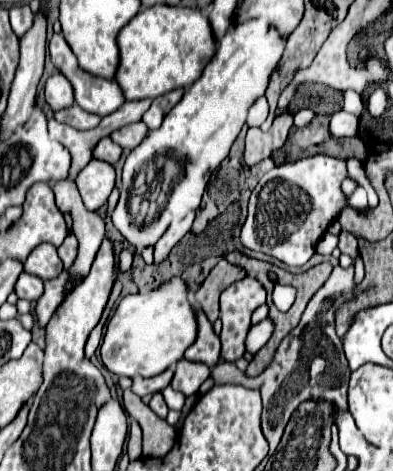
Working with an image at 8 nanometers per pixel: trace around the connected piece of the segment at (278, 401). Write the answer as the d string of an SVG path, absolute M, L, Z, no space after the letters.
M333 267L331 277L327 279L327 283L313 295L313 299L309 301L301 323L293 329L291 335L287 335L277 353L275 353L275 361L271 363L271 367L267 367L265 373L261 373L259 377L245 377L245 373L241 373L233 363L219 363L213 371L211 371L211 379L215 385L227 385L227 383L239 383L247 389L259 389L261 391L261 399L263 399L263 435L269 441L269 455L275 453L283 429L291 417L291 413L297 409L297 405L301 401L305 401L307 397L313 395L313 391L321 389L321 399L335 399L337 407L341 411L345 411L347 405L347 389L349 389L349 377L351 377L351 369L347 363L347 357L343 353L343 341L339 337L335 337L335 311L351 301L355 297L355 277L353 277L353 267Z

